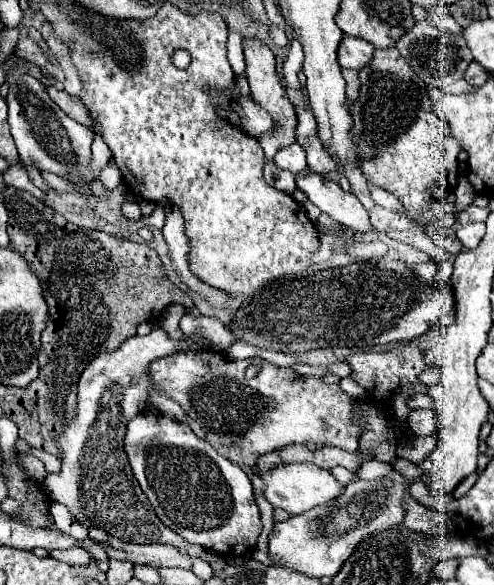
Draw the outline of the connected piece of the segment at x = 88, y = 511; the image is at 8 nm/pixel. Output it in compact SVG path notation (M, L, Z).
M158 325L150 335L130 337L116 351L98 355L84 369L78 381L78 415L58 439L58 445L62 449L62 471L46 475L44 489L52 501L66 505L84 527L96 525L108 535L116 535L128 543L170 543L190 555L198 555L200 559L212 563L216 559L222 559L222 555L186 543L158 519L148 497L142 493L138 481L134 479L122 443L128 421L136 417L148 401L150 377L146 369L150 363L170 353L198 349L224 351L204 337L198 341L192 341L188 337L170 339L170 335Z

